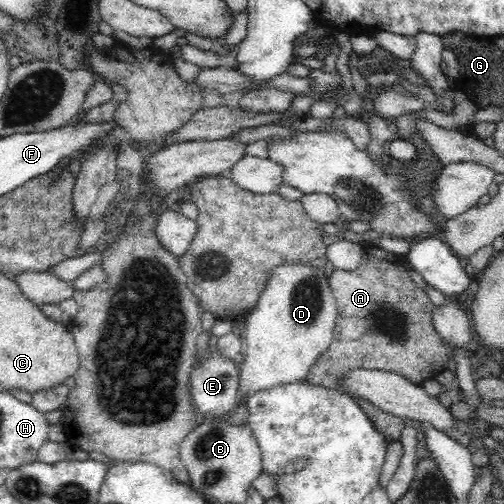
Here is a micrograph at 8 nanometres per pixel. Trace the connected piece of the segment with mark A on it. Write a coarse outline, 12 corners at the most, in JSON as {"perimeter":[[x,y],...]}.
{"perimeter":[[401,256],[330,269],[330,345],[306,382],[366,368],[422,385],[447,369],[435,306]]}

